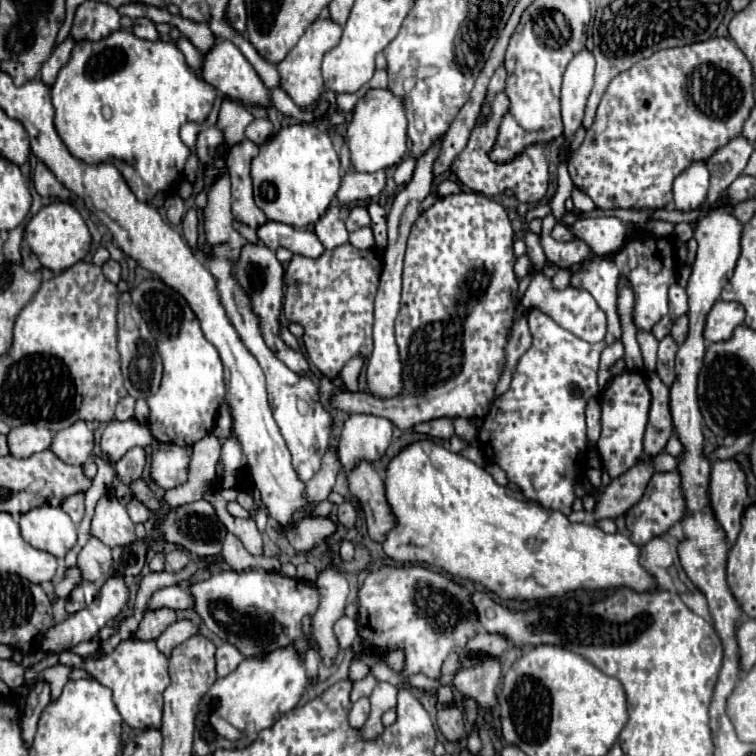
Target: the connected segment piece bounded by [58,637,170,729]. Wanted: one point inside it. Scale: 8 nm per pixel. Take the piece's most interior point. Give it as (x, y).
(137, 673)

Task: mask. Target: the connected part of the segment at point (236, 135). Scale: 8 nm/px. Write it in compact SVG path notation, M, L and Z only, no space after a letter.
M224 99L220 105L220 113L218 113L218 127L224 131L224 153L220 155L222 159L226 159L226 153L230 147L234 147L236 143L240 143L244 139L244 129L246 125L252 121L254 117L250 115L250 111L240 105L238 101L232 99Z

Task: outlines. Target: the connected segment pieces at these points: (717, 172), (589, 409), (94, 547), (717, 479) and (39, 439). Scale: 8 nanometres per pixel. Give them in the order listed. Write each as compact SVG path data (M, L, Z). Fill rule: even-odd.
M738 137L726 143L724 147L720 147L710 157L710 161L706 163L710 171L710 191L708 191L706 205L714 203L720 197L720 193L728 189L730 183L742 173L752 151L754 151L754 145L750 147L750 143L744 137Z
M596 397L588 399L586 403L586 427L588 431L600 431L600 405Z
M90 537L82 551L78 553L78 567L82 571L84 581L100 583L102 579L106 579L110 565L112 565L110 547L104 545L100 539Z
M734 459L712 463L708 497L718 525L726 533L728 545L732 545L740 533L744 499L748 497L746 475Z
M26 423L26 425L14 427L8 433L10 453L18 459L24 459L38 451L44 451L50 445L52 445L52 433L46 427L40 427L36 423Z

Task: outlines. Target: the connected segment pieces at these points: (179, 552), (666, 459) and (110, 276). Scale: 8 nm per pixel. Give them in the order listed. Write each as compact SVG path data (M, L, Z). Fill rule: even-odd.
M174 549L174 551L170 551L170 553L166 555L166 571L170 571L170 573L180 571L180 569L184 569L184 567L188 565L188 561L190 561L188 551L184 551L184 549Z
M660 453L654 457L652 465L654 465L654 471L675 471L678 467L679 457L673 457L668 453Z
M112 259L106 261L104 267L102 267L102 271L104 271L104 277L108 281L112 281L112 283L118 283L120 281L120 265L116 261L112 261Z

